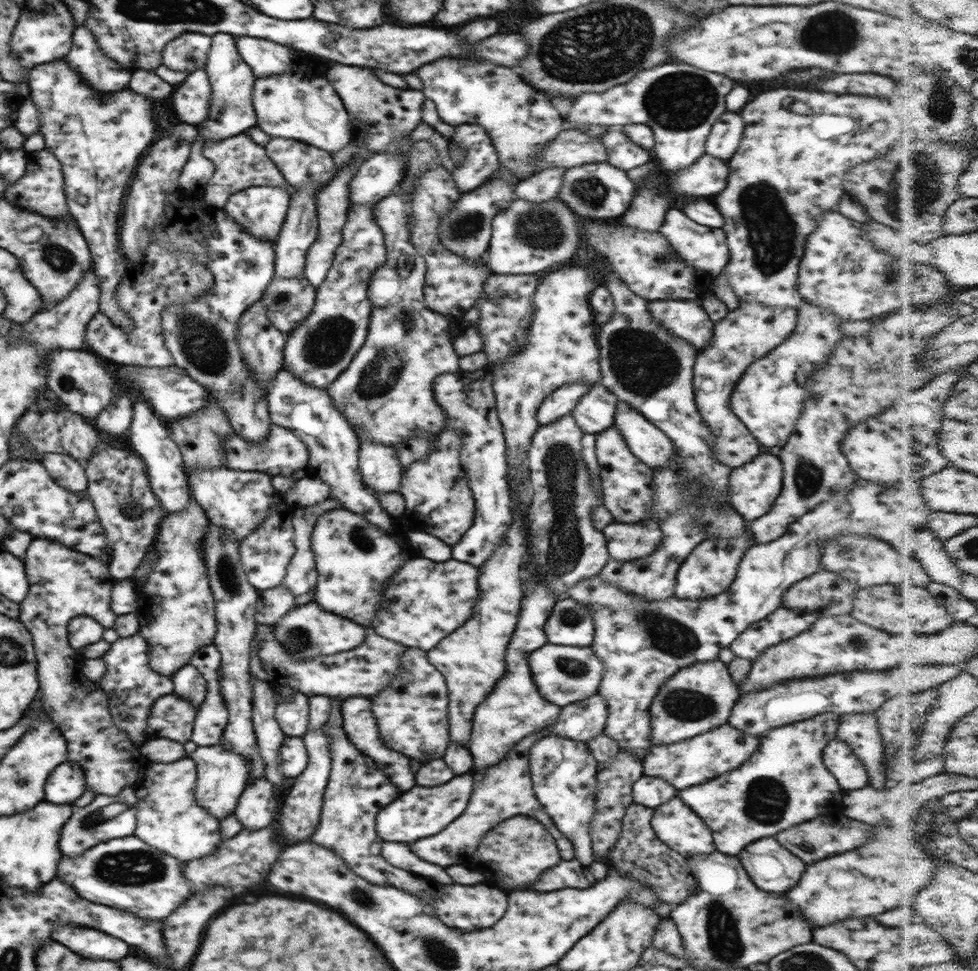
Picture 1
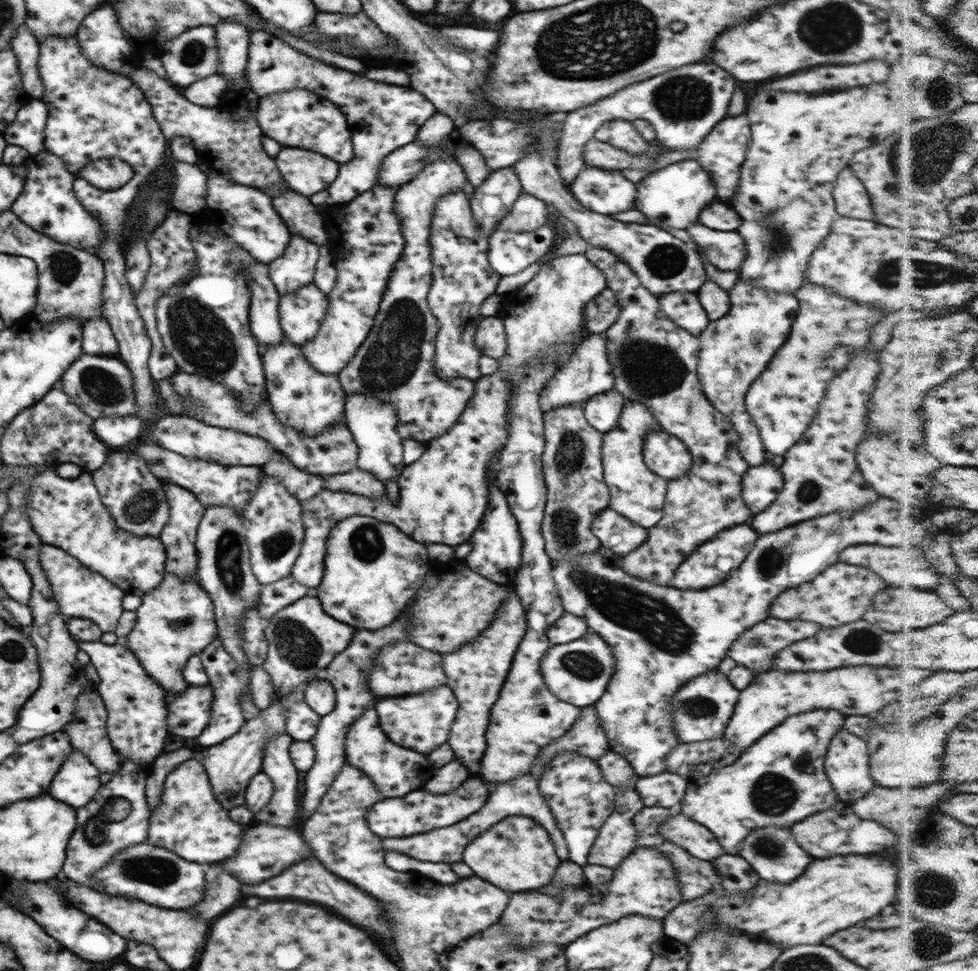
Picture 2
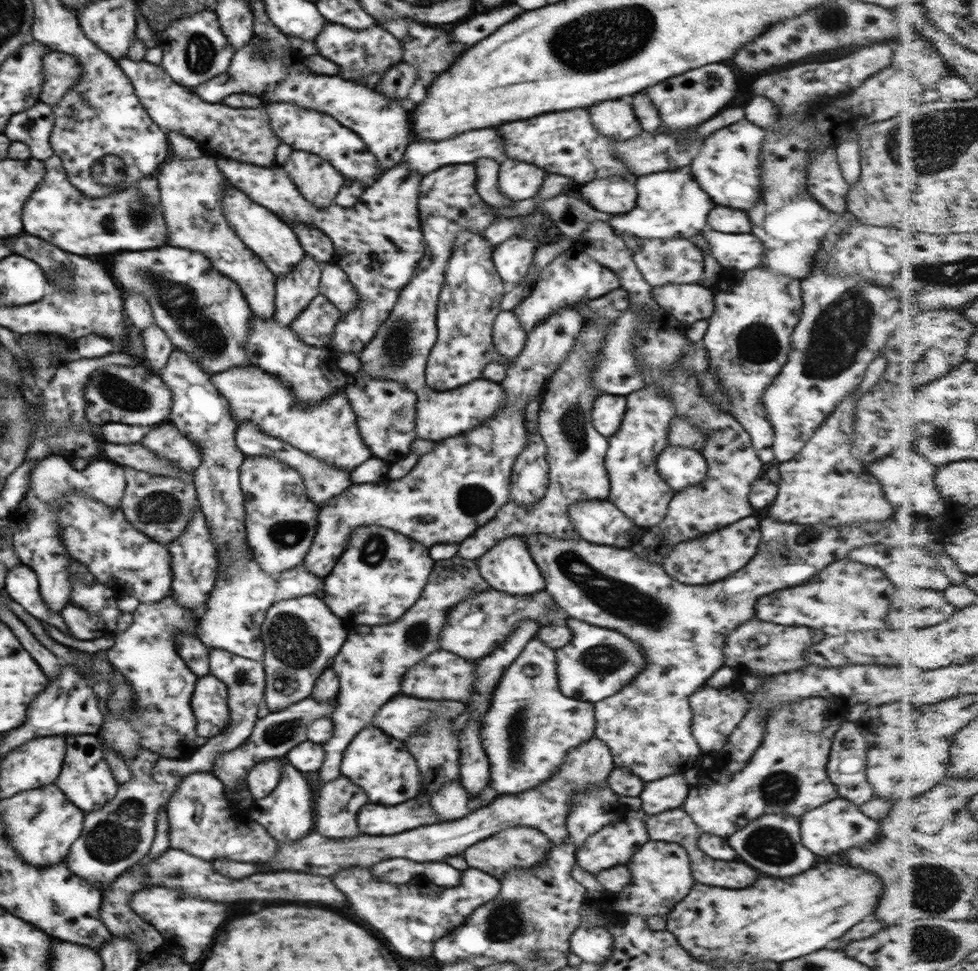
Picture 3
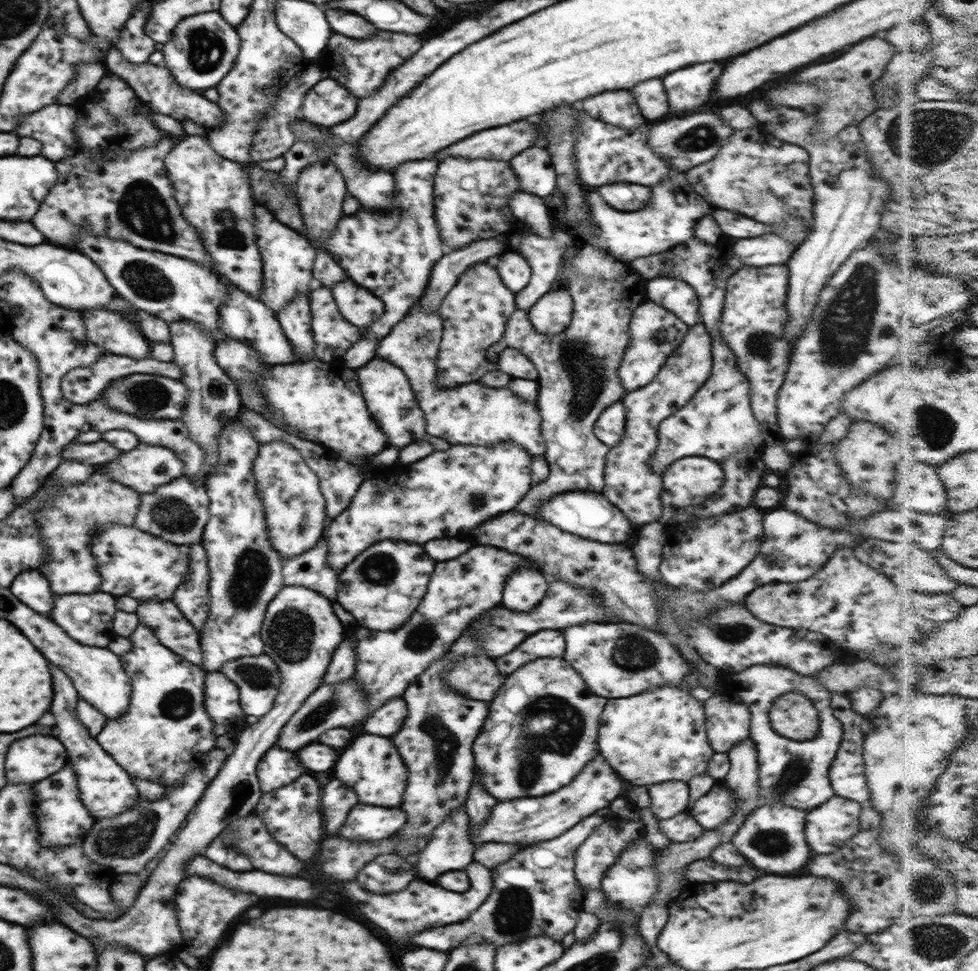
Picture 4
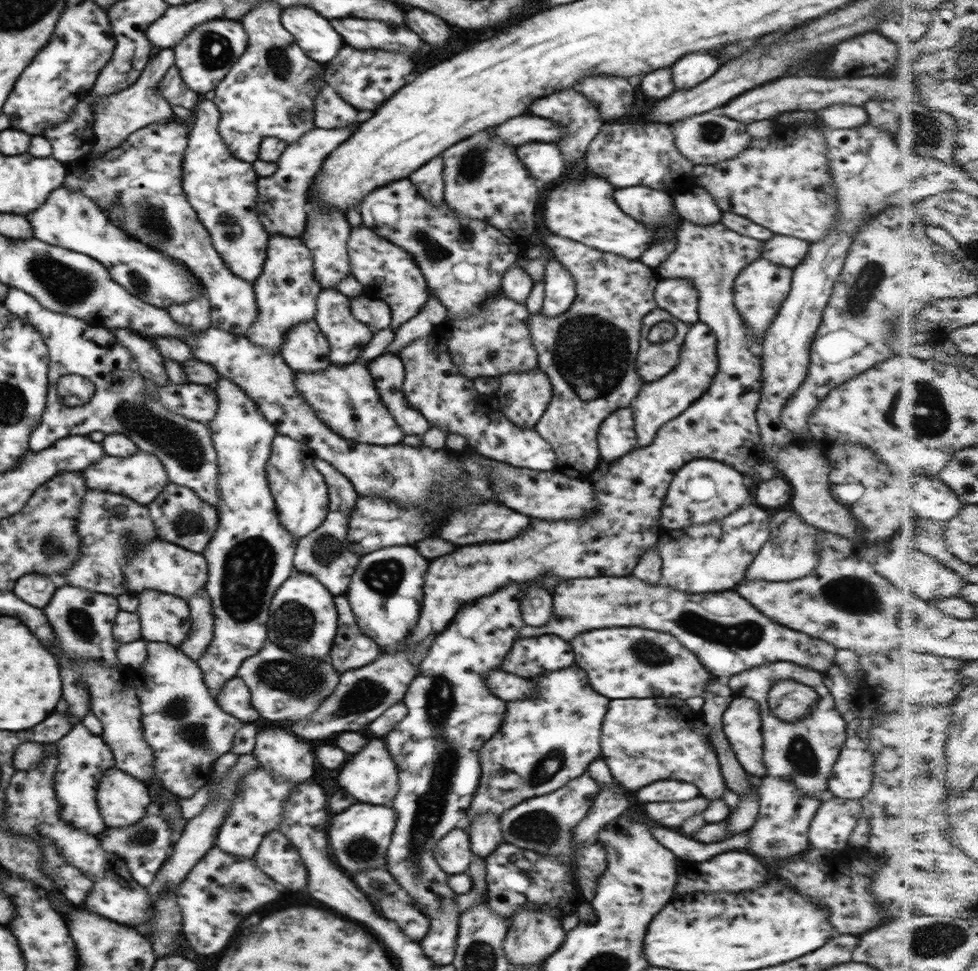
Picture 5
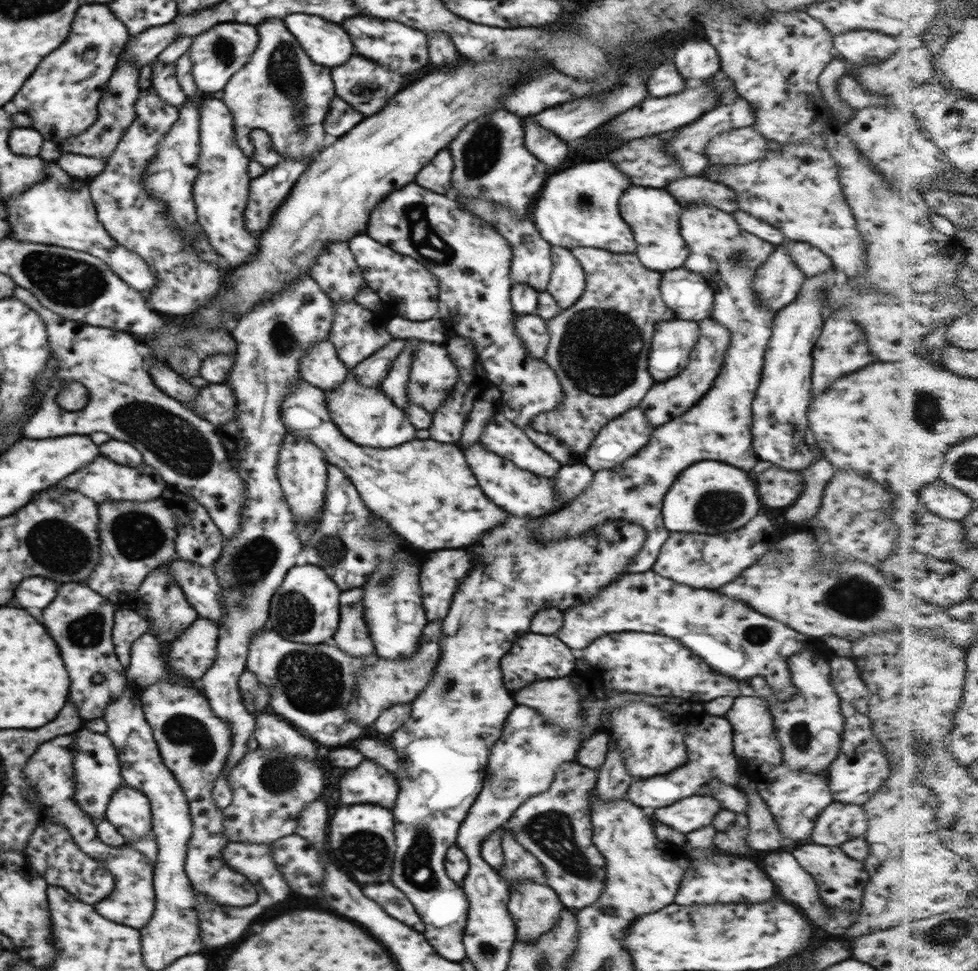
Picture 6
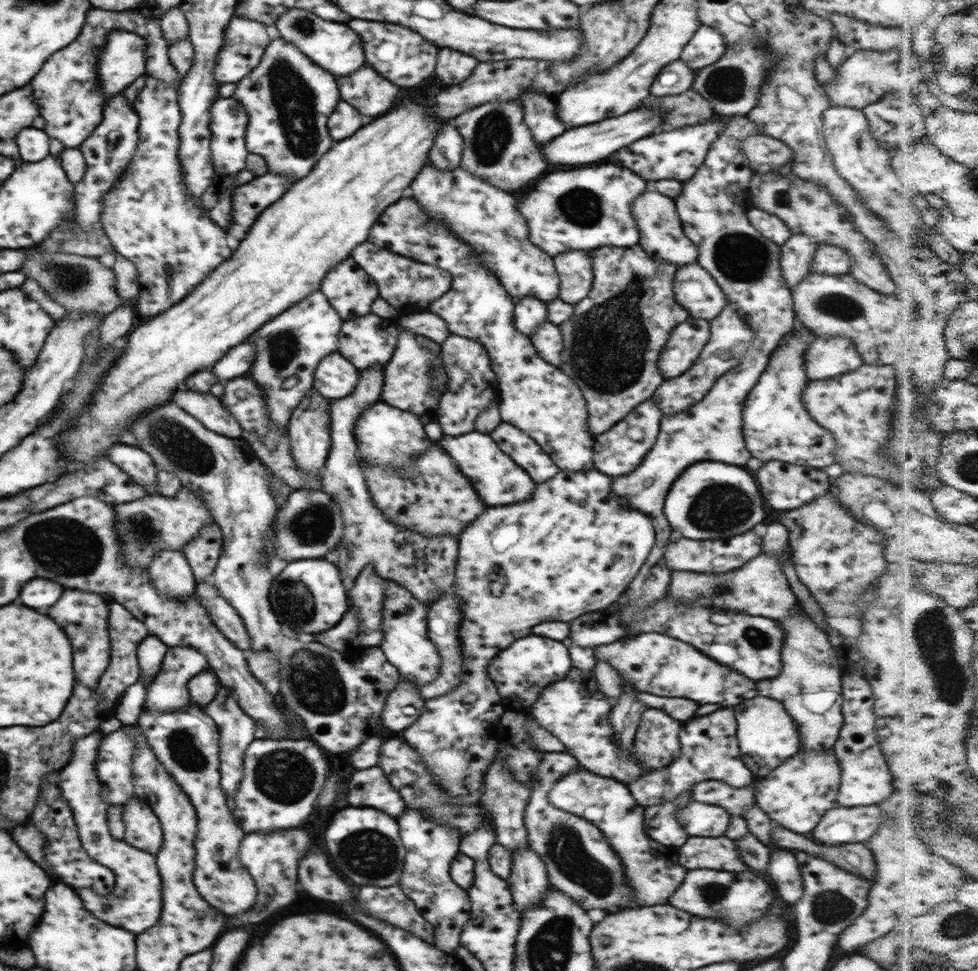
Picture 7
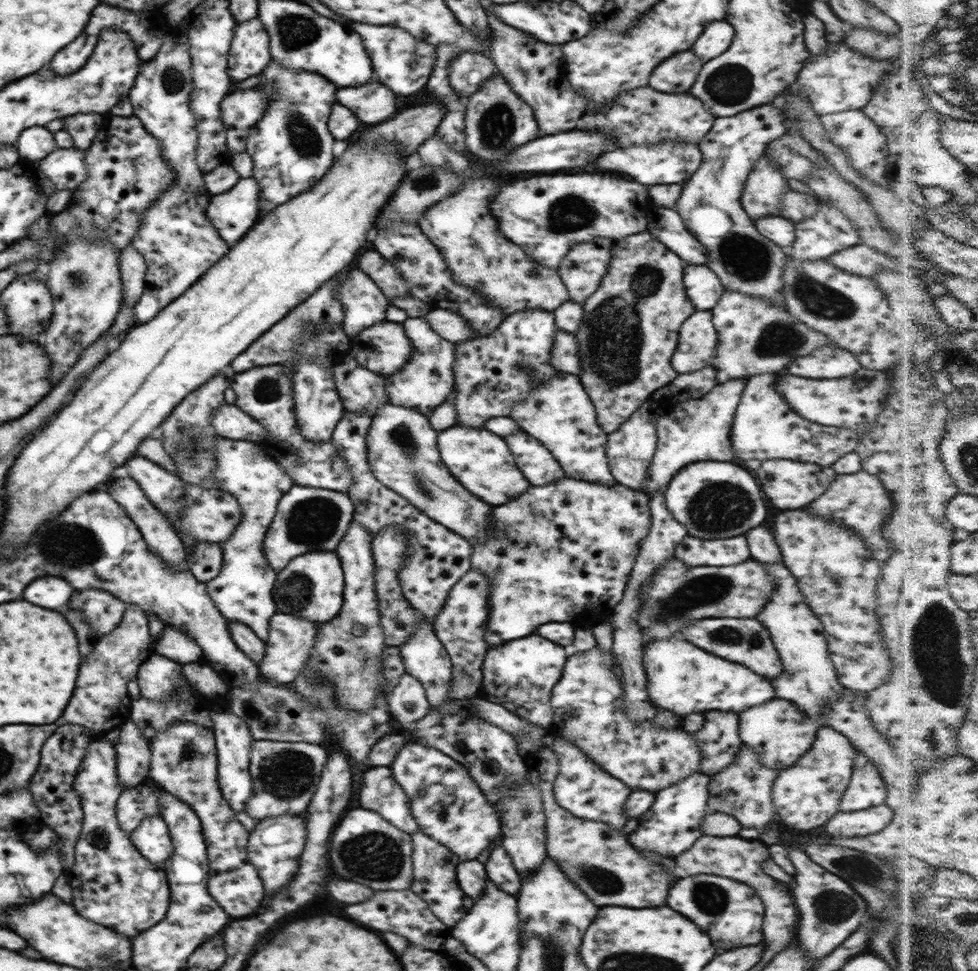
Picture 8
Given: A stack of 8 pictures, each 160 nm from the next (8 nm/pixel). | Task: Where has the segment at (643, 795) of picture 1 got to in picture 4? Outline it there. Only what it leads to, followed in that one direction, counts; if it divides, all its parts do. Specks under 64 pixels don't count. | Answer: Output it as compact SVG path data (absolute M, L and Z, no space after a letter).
M663 782L647 787L650 792L651 811L657 819L667 819L676 816L688 806L687 782Z

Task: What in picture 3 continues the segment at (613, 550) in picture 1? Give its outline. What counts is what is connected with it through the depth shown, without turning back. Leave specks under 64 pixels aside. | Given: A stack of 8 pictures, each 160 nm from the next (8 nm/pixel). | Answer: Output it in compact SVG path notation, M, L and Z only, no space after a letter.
M607 499L572 504L569 517L577 534L596 545L631 548L646 532Z

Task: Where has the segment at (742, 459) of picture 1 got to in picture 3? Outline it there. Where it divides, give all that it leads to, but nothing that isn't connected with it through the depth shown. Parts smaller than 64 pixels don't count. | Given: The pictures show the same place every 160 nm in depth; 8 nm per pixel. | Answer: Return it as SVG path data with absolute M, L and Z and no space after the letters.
M754 267L744 272L733 271L718 283L714 295L715 309L708 318L708 328L703 336L704 348L709 358L709 371L719 378L721 390L730 399L732 417L746 430L752 446L762 463L775 459L773 451L774 430L764 411L764 390L782 370L792 350L790 339L794 327L801 319L803 300L801 299L801 279L776 274L767 268Z

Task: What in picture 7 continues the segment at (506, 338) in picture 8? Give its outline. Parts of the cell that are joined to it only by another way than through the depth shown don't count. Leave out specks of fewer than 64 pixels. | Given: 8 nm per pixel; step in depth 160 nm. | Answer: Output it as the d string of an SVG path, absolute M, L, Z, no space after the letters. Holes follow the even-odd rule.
M522 297L515 302L514 326L530 340L536 327L547 320L547 306L534 297ZM450 334L444 344L441 343L441 362L449 376L447 389L440 398L440 406L437 407L437 420L442 427L443 436L469 434L475 431L479 412L492 406L492 402L499 402L500 392L490 357L479 342Z

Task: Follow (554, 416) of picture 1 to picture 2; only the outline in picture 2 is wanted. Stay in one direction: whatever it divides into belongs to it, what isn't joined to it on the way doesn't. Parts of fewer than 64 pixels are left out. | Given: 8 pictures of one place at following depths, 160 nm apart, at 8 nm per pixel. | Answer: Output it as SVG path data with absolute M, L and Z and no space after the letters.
M587 333L569 361L561 364L558 372L548 379L540 392L539 406L543 413L548 413L560 407L584 404L592 396L614 388L614 375L611 373L611 364L607 355L607 334Z

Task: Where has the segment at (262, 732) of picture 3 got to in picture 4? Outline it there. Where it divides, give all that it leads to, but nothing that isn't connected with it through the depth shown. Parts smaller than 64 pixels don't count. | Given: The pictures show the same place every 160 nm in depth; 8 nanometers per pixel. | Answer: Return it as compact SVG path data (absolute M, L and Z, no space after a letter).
M353 676L344 682L321 685L302 703L288 724L283 726L274 745L284 750L297 751L306 745L316 743L318 737L328 729L336 727L350 729L357 722L366 720L368 704L364 702L364 698L367 698L365 690Z

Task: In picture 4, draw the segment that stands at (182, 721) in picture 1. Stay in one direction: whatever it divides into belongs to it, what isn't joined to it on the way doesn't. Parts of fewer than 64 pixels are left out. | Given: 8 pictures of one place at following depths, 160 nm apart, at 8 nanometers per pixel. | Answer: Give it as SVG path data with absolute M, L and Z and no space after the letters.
M221 672L207 674L204 681L204 704L215 724L214 734L222 736L246 726L247 718L239 703L238 687Z

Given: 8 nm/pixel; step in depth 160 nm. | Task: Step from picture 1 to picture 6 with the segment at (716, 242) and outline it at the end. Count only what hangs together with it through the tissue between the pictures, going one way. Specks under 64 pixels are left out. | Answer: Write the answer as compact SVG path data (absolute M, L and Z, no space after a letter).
M791 241L787 244L787 253L791 254L792 260L806 277L822 274L834 267L829 256L807 242Z

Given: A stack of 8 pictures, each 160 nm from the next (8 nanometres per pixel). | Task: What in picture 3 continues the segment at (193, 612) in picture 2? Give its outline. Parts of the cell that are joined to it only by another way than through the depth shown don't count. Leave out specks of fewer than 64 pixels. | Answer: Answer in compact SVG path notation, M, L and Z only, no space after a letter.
M172 594L166 595L158 602L139 603L133 610L132 616L133 623L124 632L113 634L114 645L107 651L107 660L126 680L131 682L137 702L133 702L131 706L133 712L108 715L108 719L100 729L100 734L102 734L100 742L112 748L124 761L138 757L140 749L152 751L168 761L188 758L199 747L196 743L196 738L198 738L195 729L196 717L190 705L195 682L199 678L192 673L192 670L177 653L175 636L183 630L189 630L198 637L196 632L200 618L193 615L189 608L181 605Z

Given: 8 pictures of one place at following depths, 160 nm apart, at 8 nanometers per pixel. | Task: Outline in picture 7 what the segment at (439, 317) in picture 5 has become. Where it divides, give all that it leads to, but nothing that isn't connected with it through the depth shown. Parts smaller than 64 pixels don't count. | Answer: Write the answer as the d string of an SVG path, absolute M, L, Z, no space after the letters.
M382 367L359 370L359 381L355 386L354 394L350 394L348 398L342 398L342 400L331 400L329 411L331 419L331 449L321 473L320 489L329 494L332 502L335 502L340 507L344 523L344 536L335 544L336 552L338 552L338 564L335 565L339 568L339 573L344 581L355 580L367 566L373 566L373 570L378 576L399 582L419 601L430 607L432 602L429 602L429 600L438 593L450 591L450 586L454 582L454 572L456 572L458 558L458 540L454 540L454 537L448 537L446 534L442 534L440 537L424 537L422 534L416 533L416 531L410 531L406 527L400 527L399 524L390 522L374 504L362 468L360 468L361 458L355 439L356 422L364 414L364 410L368 410L368 406L381 401L384 375Z

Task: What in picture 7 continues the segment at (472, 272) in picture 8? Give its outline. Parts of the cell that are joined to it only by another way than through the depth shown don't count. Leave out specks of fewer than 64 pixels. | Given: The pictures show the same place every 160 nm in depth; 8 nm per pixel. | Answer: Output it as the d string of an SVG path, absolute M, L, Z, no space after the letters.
M428 159L414 178L410 195L425 213L442 221L473 246L477 261L493 272L514 302L522 297L534 297L549 303L559 297L560 279L553 258L530 242L527 220L518 210L513 194L474 178L461 166L438 170Z

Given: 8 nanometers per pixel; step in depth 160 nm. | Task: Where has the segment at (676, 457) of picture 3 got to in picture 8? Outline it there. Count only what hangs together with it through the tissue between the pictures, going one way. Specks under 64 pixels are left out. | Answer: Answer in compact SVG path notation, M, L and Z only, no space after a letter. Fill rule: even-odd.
M694 462L678 471L664 491L665 503L672 516L686 526L694 538L733 538L756 528L766 518L766 504L759 484L748 468L730 462ZM722 534L722 536L700 536Z

